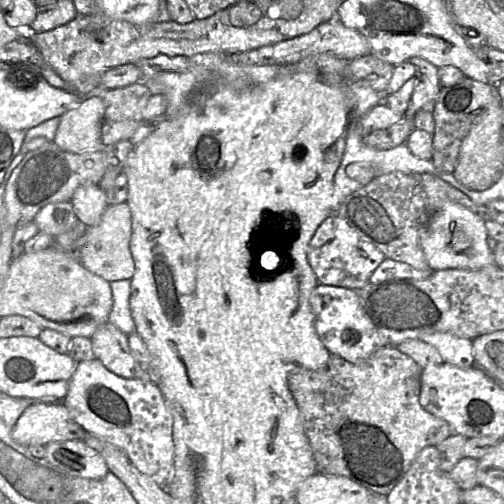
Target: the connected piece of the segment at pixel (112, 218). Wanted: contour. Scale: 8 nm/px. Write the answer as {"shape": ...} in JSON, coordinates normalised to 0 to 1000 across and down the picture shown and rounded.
{"shape":[[[252,401],[216,407],[194,444],[175,450],[171,482],[157,494],[155,510],[165,528],[214,560],[260,554],[268,522],[258,498],[260,423]]]}

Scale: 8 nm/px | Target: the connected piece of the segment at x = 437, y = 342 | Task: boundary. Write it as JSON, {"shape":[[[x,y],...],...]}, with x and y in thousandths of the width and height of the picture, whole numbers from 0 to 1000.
{"shape":[[[863,659],[835,669],[873,698],[881,718],[911,730],[942,724],[938,675],[907,669],[887,659]]]}

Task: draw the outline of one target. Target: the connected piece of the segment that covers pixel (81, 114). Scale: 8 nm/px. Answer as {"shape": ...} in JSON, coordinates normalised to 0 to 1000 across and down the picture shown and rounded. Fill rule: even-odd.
{"shape":[[[161,192],[149,212],[129,222],[113,252],[107,284],[143,304],[171,304],[212,294],[200,278],[208,206],[198,192]]]}

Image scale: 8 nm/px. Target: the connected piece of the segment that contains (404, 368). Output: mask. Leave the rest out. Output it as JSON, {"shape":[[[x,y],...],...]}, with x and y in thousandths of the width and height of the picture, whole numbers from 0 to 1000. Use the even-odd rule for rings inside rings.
{"shape":[[[762,687],[738,700],[726,714],[710,720],[692,718],[669,704],[655,708],[641,730],[629,734],[587,732],[571,752],[573,772],[595,815],[603,855],[617,887],[629,925],[629,938],[692,948],[724,966],[740,980],[768,984],[812,933],[829,899],[845,885],[867,885],[901,857],[879,831],[845,815],[833,802],[837,730],[813,706],[798,700],[786,687]]]}

